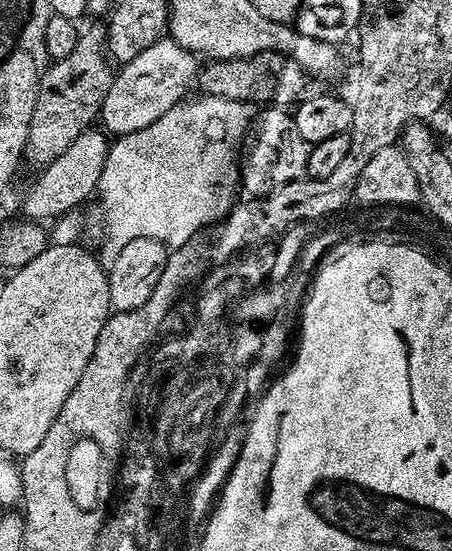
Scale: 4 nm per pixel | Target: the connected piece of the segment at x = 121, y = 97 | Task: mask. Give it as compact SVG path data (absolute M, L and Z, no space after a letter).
M169 36L144 48L140 56L125 63L115 73L114 83L112 88L108 88L108 96L104 96L100 111L101 129L107 135L121 136L148 128L152 120L160 120L168 108L179 105L187 97L186 89L195 85L199 69L200 62L195 54L180 48L180 44L176 44Z

